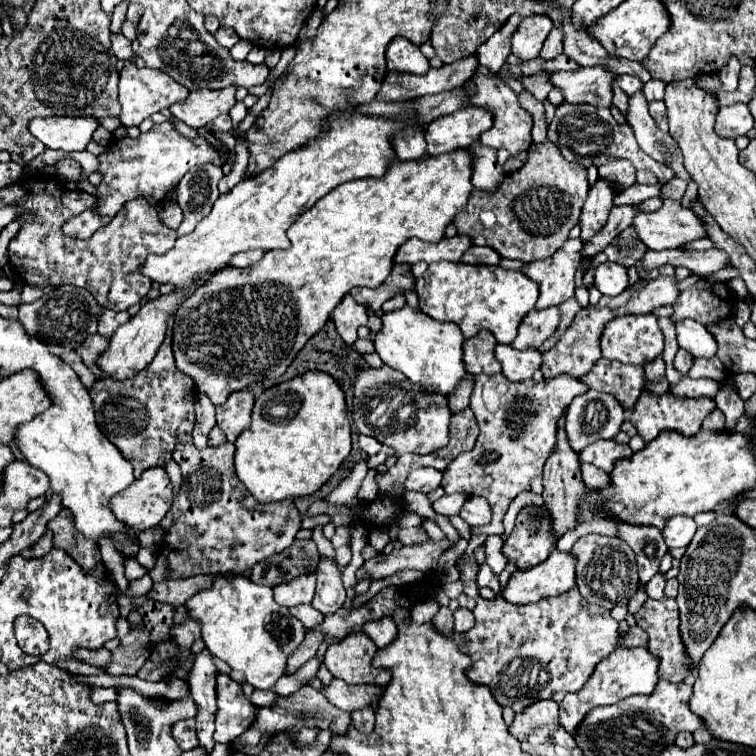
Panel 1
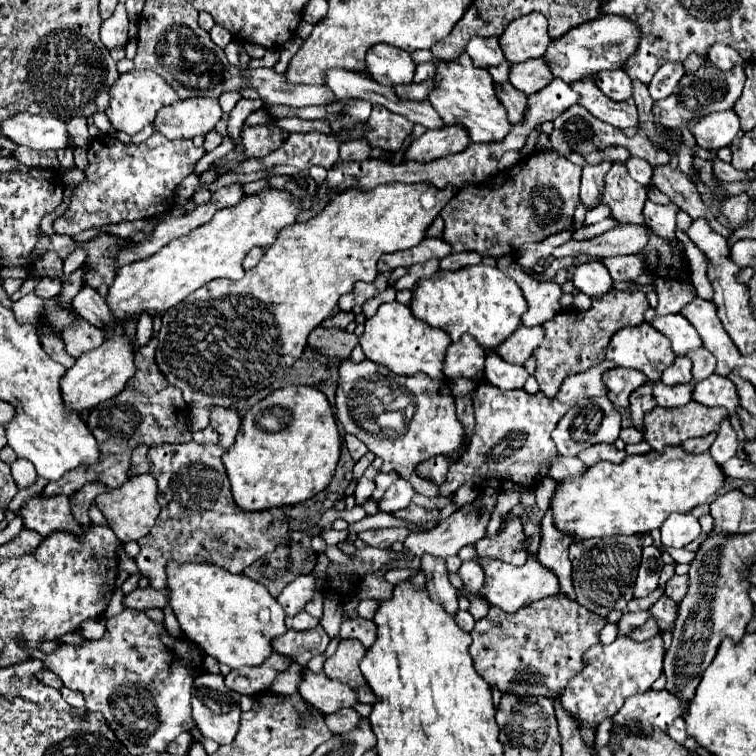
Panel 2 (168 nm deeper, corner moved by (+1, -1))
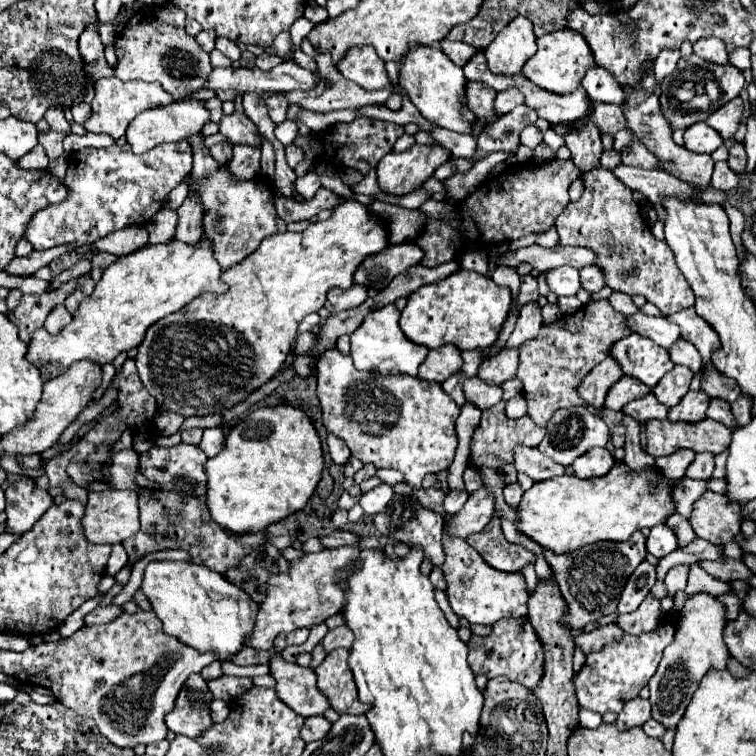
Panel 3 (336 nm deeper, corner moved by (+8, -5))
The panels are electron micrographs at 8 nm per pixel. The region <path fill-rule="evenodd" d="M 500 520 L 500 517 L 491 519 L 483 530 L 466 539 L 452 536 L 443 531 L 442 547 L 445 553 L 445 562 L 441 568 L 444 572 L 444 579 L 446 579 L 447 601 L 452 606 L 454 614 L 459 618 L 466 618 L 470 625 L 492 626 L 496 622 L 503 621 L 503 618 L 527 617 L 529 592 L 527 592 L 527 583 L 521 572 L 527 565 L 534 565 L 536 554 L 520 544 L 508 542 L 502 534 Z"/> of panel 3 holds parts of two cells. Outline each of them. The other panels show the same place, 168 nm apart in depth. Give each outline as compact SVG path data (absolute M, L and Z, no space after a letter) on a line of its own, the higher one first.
M500 517L491 519L483 530L465 540L486 565L502 573L521 573L527 565L534 565L536 554L520 544L508 542L502 534L500 520Z
M446 531L442 535L445 562L441 566L446 579L446 596L454 614L466 618L470 625L492 626L503 618L527 617L529 592L522 573L502 573L486 565L482 556L471 549L465 539L452 536Z

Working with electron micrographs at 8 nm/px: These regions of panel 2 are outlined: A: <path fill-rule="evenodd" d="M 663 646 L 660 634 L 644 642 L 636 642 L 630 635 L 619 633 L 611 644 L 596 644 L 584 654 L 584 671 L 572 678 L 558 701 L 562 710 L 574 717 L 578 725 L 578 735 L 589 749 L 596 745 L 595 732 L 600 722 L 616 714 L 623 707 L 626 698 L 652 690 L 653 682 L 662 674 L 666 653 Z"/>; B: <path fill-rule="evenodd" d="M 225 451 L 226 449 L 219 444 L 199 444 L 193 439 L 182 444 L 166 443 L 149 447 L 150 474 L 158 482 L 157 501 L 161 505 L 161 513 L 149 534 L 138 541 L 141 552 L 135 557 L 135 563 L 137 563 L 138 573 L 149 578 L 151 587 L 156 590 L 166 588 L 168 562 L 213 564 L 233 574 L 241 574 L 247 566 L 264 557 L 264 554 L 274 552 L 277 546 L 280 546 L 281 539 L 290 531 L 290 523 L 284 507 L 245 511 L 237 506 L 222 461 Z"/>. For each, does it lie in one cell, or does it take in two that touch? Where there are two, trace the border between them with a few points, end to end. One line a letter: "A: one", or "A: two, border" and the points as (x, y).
A: one
B: one

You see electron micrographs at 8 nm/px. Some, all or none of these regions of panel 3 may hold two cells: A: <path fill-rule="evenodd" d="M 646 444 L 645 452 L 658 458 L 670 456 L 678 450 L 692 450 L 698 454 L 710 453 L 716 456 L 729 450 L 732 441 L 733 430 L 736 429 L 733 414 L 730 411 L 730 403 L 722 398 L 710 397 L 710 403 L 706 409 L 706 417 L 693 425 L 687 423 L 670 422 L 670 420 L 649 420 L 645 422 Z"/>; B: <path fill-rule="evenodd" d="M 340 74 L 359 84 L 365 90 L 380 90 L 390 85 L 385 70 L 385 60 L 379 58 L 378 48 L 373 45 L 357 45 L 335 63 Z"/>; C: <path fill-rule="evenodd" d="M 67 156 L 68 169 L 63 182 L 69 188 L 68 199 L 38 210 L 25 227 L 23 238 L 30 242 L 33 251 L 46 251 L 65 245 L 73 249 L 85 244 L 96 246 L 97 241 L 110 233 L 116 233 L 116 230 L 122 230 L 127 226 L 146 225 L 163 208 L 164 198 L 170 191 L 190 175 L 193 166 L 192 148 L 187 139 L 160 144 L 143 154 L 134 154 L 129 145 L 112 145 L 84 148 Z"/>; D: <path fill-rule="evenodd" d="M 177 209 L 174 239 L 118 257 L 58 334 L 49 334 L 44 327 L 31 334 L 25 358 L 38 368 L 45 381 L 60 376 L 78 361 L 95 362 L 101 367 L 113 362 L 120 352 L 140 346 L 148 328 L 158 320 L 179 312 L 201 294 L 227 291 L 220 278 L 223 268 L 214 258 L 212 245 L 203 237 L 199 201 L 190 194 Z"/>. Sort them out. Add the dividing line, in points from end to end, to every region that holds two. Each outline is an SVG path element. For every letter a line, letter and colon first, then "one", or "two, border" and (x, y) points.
A: two, border (705, 418), (708, 417), (719, 421), (732, 430)
B: one
C: one
D: two, border (203, 237), (196, 244), (174, 239)

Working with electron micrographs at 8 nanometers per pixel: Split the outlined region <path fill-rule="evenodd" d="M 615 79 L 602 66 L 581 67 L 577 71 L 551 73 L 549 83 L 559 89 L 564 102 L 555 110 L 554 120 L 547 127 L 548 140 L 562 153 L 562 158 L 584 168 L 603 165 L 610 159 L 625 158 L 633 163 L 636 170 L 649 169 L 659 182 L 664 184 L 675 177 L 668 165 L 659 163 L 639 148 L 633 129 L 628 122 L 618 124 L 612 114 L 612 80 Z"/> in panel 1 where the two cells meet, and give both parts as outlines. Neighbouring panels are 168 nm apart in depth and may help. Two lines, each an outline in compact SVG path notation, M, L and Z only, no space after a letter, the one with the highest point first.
M595 66L581 67L577 71L553 72L549 83L552 88L562 92L566 103L612 108L613 79L613 73L602 66Z
M563 102L555 110L554 120L547 127L548 140L562 153L562 158L584 168L603 165L610 159L625 158L633 163L636 170L649 169L659 182L664 184L675 177L668 165L659 163L639 148L633 129L628 122L618 124L612 114L612 108L596 105L571 104Z

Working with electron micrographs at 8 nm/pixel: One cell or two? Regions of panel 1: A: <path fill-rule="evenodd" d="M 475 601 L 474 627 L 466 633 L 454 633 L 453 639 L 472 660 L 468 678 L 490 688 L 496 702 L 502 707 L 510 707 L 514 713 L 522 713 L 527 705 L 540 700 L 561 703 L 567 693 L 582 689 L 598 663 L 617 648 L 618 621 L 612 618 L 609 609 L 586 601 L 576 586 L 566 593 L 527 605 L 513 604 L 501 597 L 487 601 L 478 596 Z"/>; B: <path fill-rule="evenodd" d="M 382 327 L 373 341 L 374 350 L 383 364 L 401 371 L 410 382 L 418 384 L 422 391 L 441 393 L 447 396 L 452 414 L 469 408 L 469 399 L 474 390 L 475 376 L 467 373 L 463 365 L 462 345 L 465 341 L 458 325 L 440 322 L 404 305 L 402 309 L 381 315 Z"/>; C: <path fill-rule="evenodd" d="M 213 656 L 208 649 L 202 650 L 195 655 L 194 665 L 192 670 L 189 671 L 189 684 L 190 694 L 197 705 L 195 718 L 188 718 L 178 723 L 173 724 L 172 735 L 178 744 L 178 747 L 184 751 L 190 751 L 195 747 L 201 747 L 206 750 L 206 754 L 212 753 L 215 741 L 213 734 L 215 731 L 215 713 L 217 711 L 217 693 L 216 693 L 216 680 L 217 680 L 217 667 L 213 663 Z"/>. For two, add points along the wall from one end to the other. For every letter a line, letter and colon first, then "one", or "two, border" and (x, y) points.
A: one
B: two, border (467, 373), (455, 385), (447, 396)
C: two, border (195, 718), (194, 726), (199, 746)

